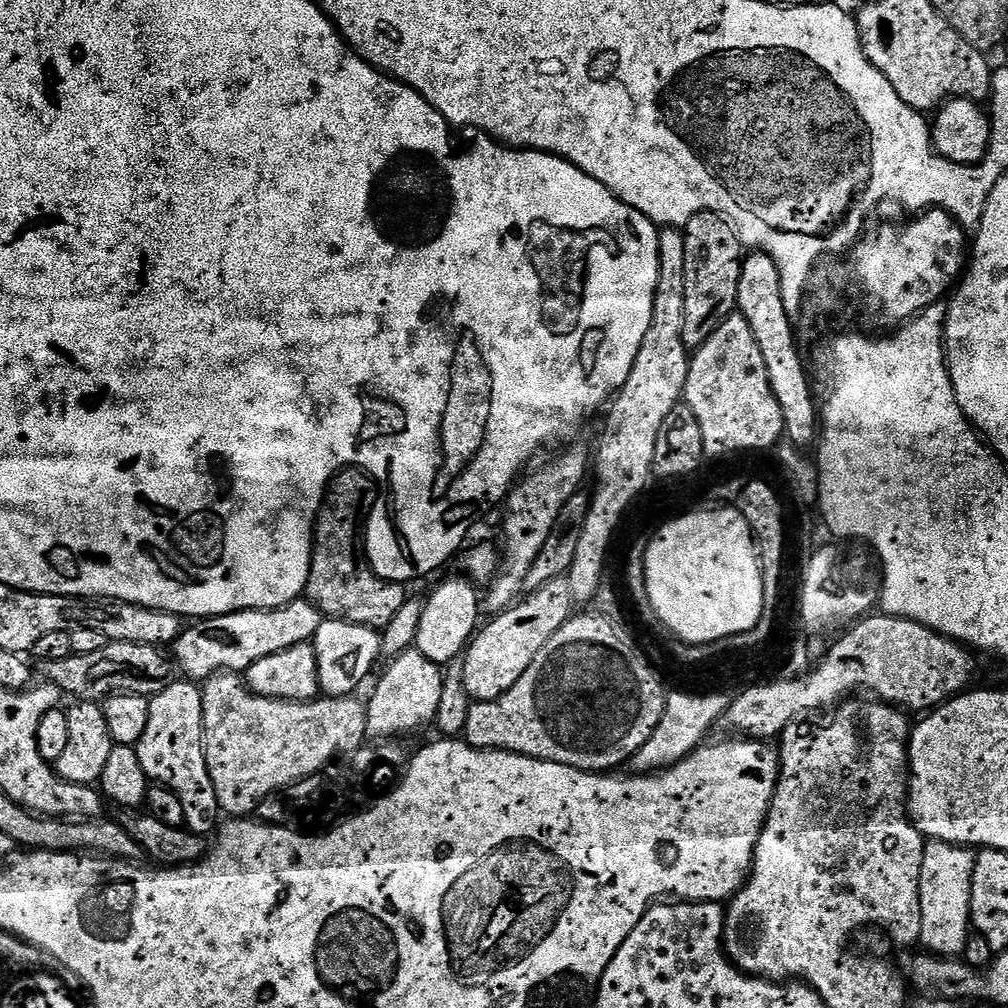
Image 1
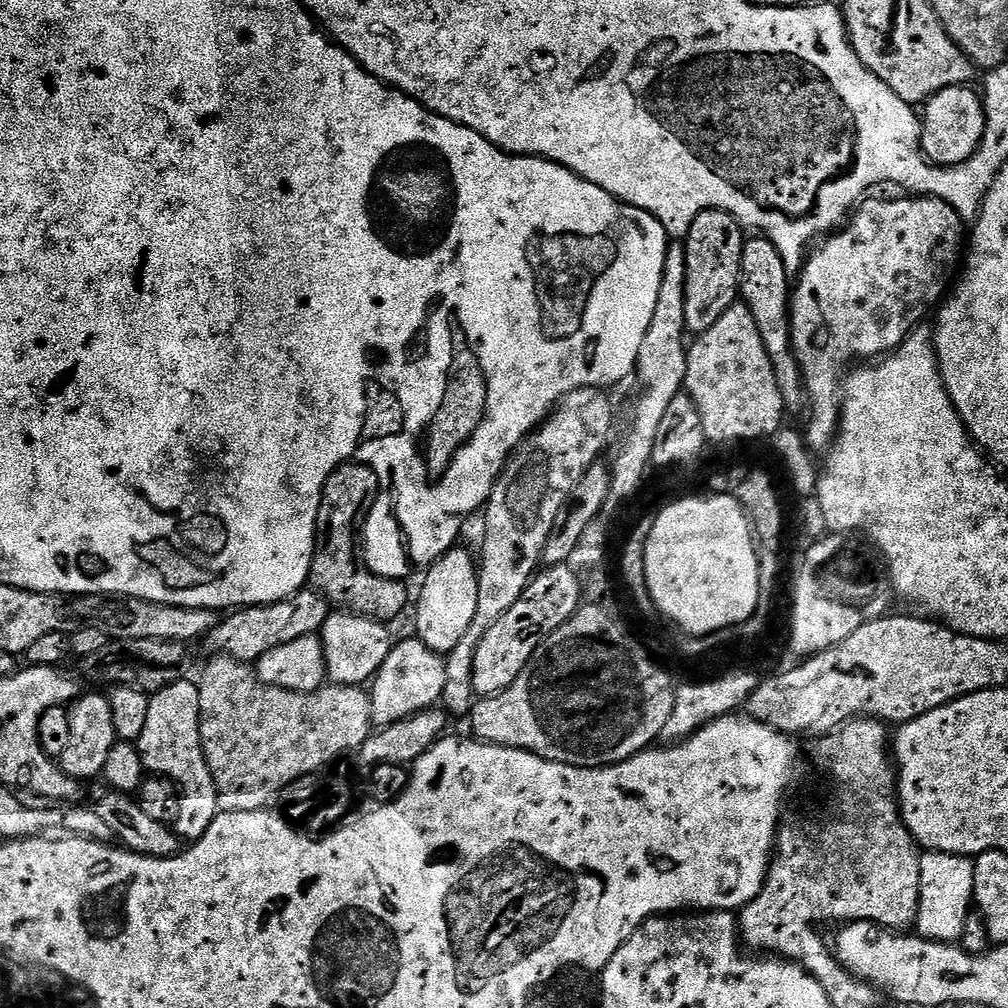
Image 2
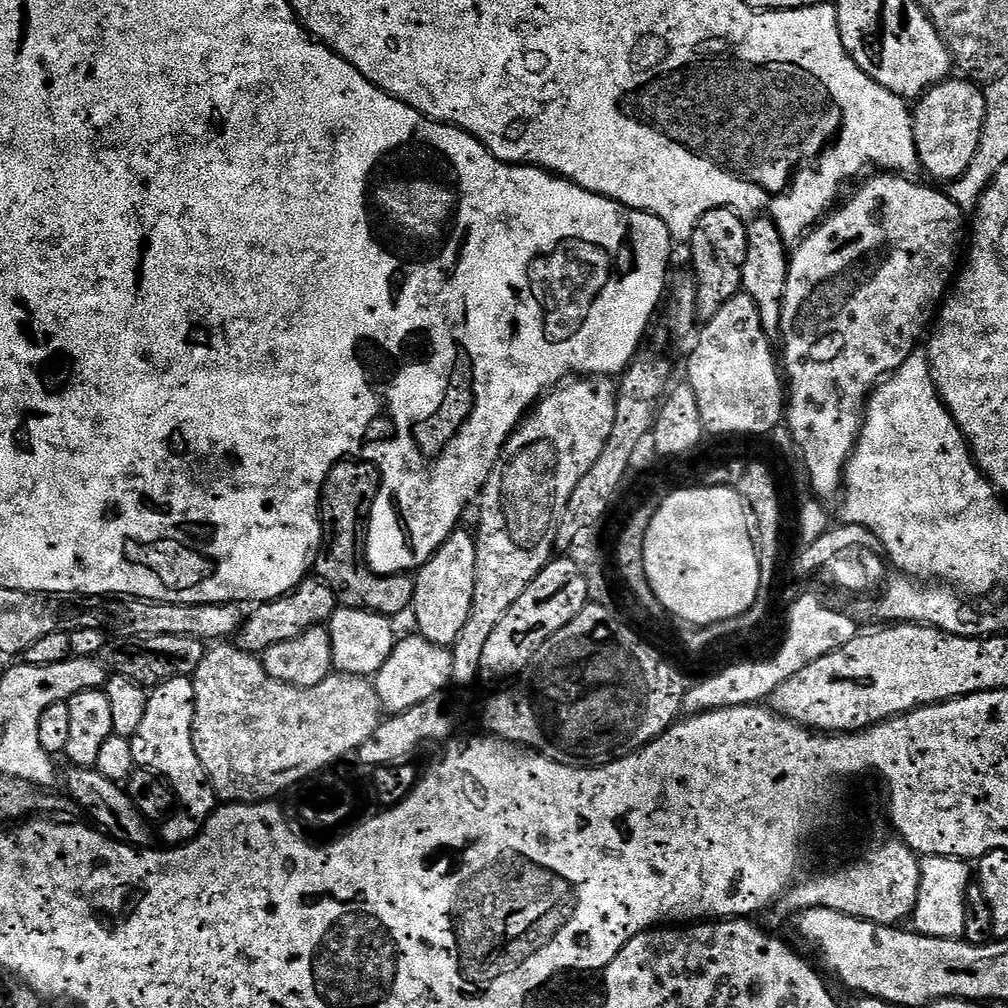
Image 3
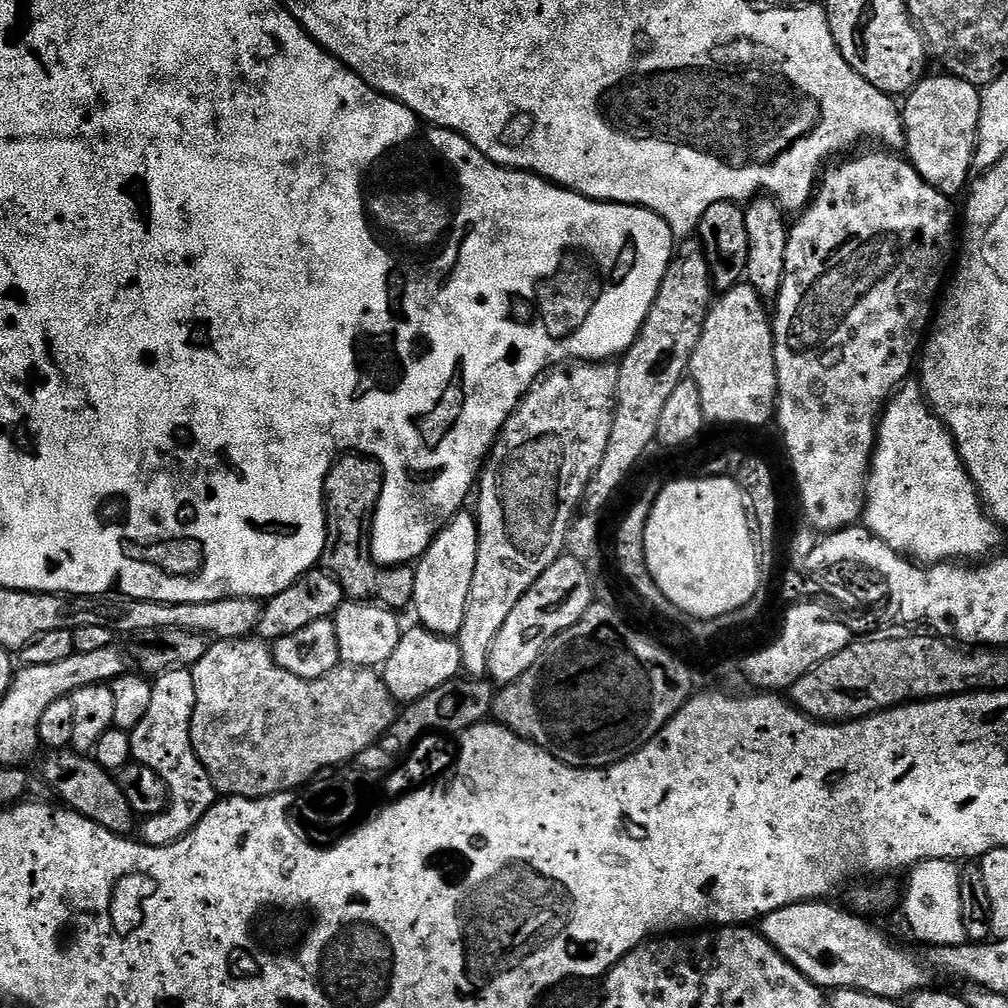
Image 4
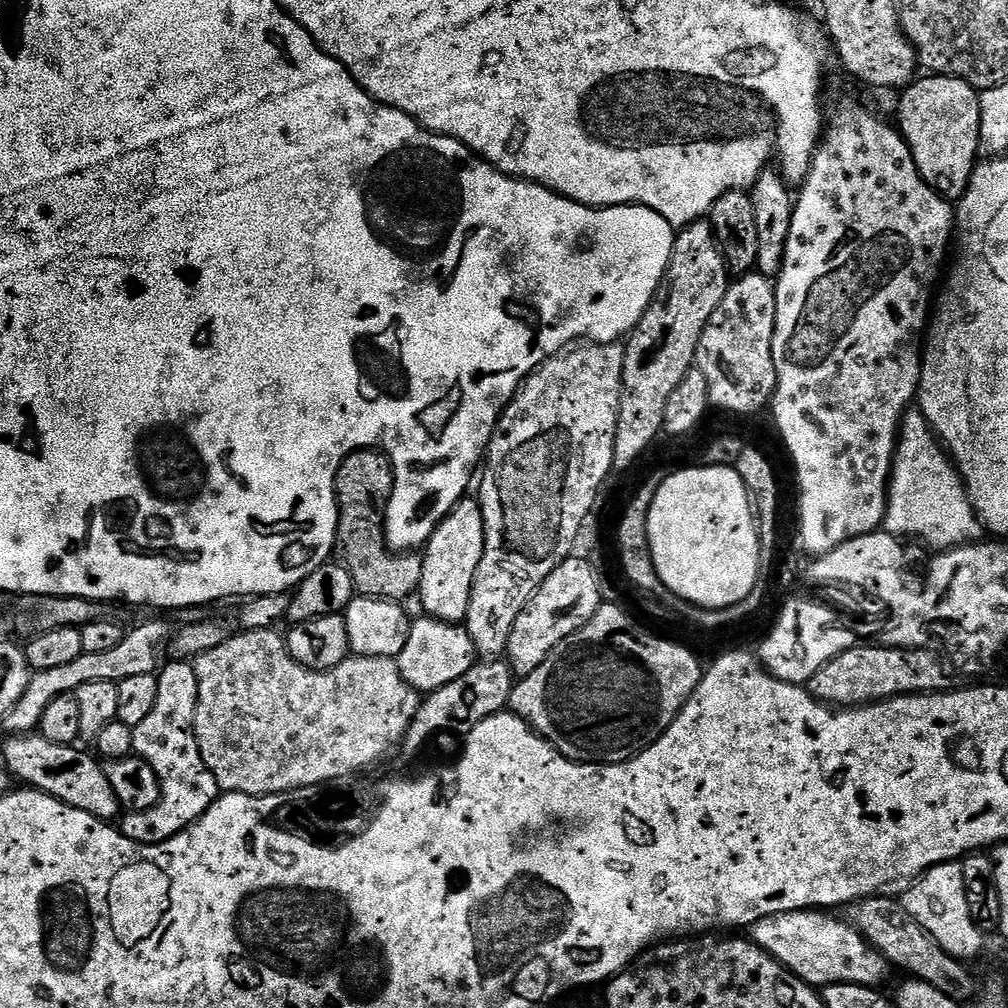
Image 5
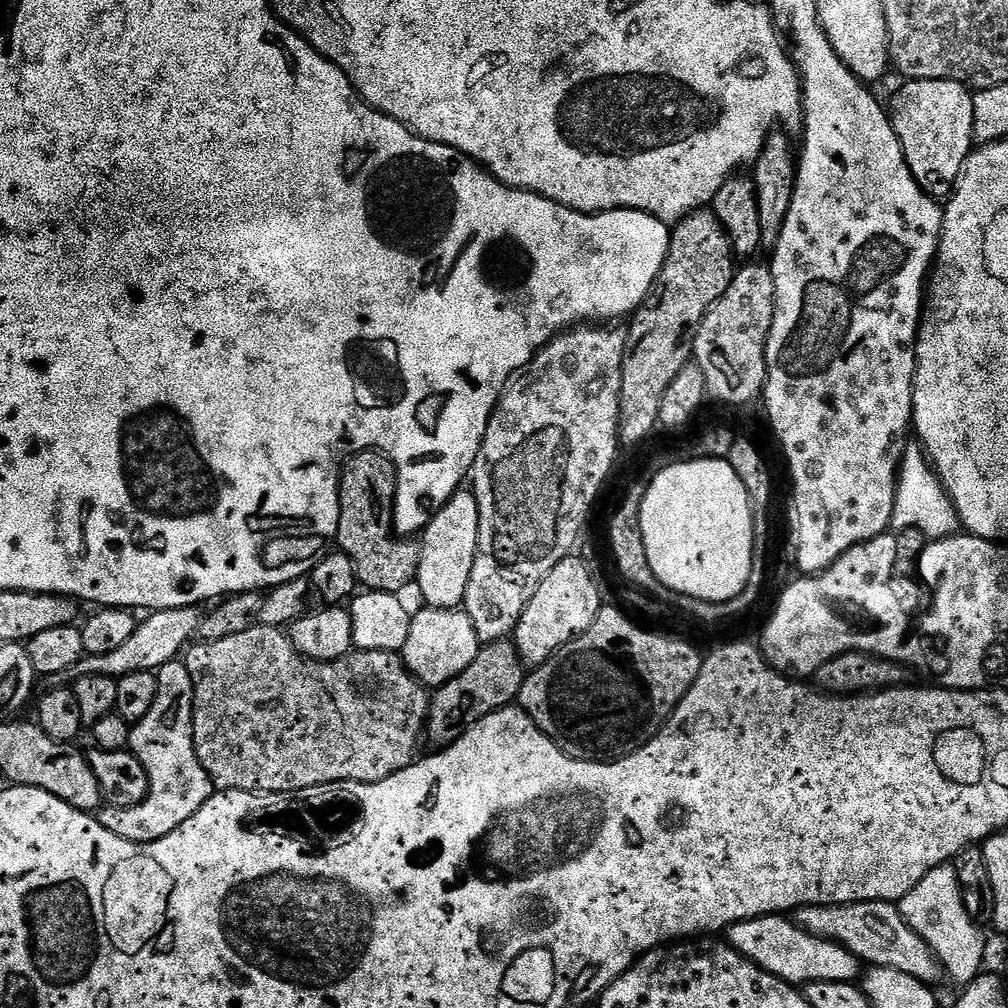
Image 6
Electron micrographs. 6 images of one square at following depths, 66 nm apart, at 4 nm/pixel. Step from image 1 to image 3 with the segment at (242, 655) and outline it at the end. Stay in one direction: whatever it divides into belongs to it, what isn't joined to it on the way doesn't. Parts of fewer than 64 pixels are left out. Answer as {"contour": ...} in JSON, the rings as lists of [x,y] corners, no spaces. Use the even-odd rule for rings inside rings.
{"contour":[[[305,578],[284,596],[257,604],[245,615],[238,633],[238,647],[244,652],[262,654],[270,646],[278,646],[278,642],[290,642],[290,638],[298,638],[298,634],[306,630],[327,625],[337,607],[338,601],[334,590],[330,590],[326,582],[318,578]]]}

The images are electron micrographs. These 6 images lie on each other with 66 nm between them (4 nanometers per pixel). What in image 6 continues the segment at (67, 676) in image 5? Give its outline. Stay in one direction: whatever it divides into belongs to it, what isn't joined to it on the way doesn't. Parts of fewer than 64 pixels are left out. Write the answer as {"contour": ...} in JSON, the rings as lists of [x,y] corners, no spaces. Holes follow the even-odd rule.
{"contour":[[[199,607],[190,608],[162,608],[151,613],[149,620],[141,619],[137,623],[134,634],[122,642],[119,650],[101,656],[88,656],[76,663],[74,672],[81,676],[114,676],[139,672],[156,672],[166,662],[177,659],[193,643],[194,637],[200,631],[202,612]]]}

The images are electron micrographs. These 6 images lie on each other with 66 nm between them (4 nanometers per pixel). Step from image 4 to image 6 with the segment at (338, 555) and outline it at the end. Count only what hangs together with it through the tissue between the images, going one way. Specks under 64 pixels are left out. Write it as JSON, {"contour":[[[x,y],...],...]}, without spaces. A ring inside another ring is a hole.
{"contour":[[[375,450],[358,452],[343,465],[340,517],[334,544],[347,554],[350,562],[354,562],[357,581],[370,592],[403,593],[403,588],[408,583],[411,585],[418,574],[420,545],[415,539],[394,535],[392,508],[395,504],[396,467],[384,453]]]}

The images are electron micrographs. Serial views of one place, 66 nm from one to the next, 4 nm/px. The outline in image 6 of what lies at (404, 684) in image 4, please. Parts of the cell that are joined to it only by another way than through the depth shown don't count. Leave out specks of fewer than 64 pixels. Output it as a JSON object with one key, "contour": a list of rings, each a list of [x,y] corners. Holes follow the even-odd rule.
{"contour":[[[424,606],[421,609],[420,613],[415,613],[412,616],[410,634],[406,634],[406,646],[402,653],[402,659],[404,665],[408,667],[408,671],[420,681],[421,685],[435,690],[441,688],[446,682],[450,682],[450,678],[462,674],[462,670],[466,670],[466,666],[470,666],[470,662],[474,662],[474,658],[479,654],[482,647],[482,641],[478,638],[468,613],[460,608],[430,608]]]}

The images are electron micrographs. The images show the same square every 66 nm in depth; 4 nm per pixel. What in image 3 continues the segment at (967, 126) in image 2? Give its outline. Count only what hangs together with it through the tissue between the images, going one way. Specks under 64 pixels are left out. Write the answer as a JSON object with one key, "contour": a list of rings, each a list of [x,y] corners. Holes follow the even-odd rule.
{"contour":[[[949,78],[929,88],[915,101],[916,113],[910,116],[920,168],[943,182],[959,180],[964,175],[984,136],[984,92],[967,78],[956,79]]]}

